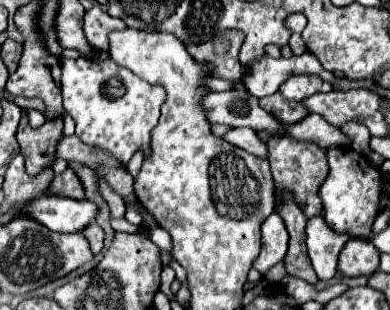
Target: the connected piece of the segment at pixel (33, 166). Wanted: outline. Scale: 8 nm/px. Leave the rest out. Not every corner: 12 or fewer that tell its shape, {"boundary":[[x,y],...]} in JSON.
{"boundary":[[22,117],[18,127],[26,173],[38,175],[56,159],[62,119],[32,129]]}

